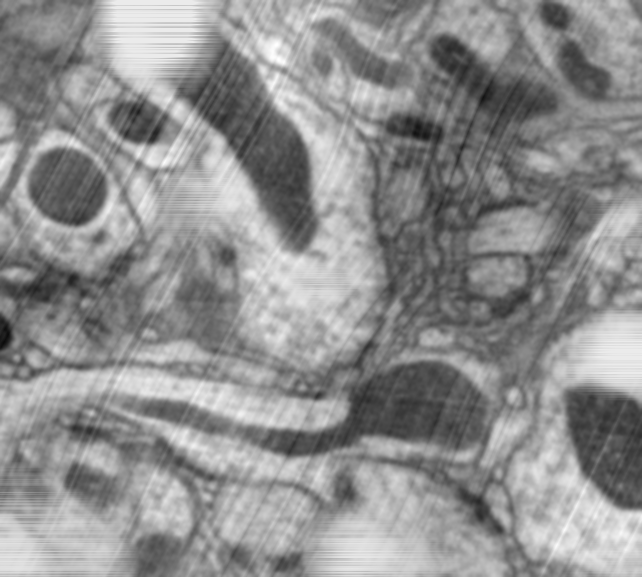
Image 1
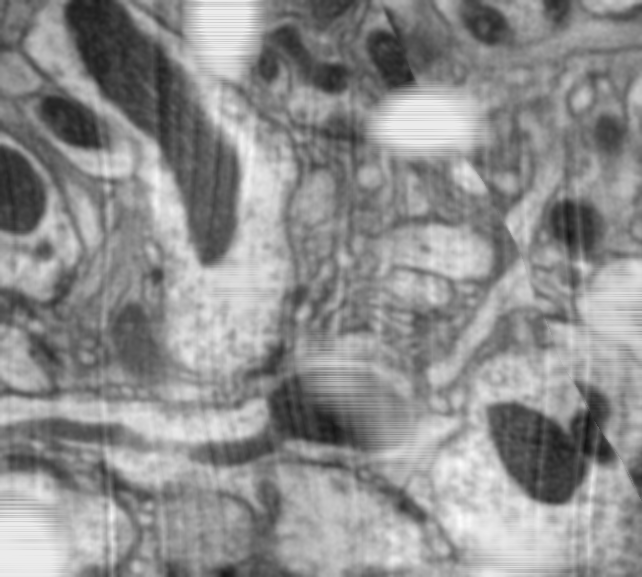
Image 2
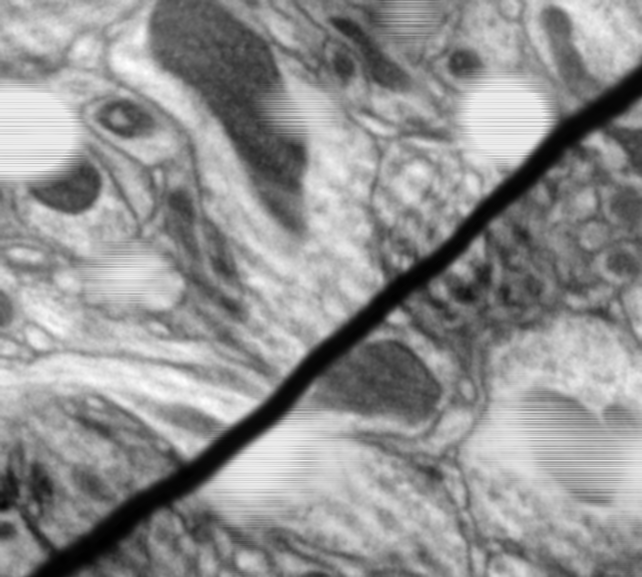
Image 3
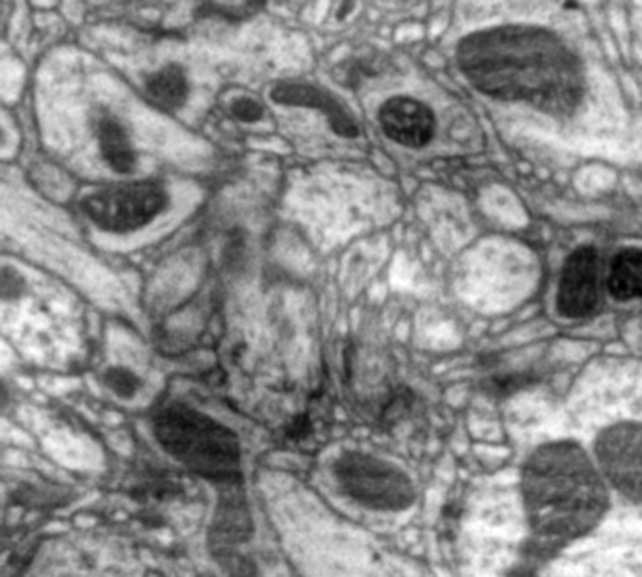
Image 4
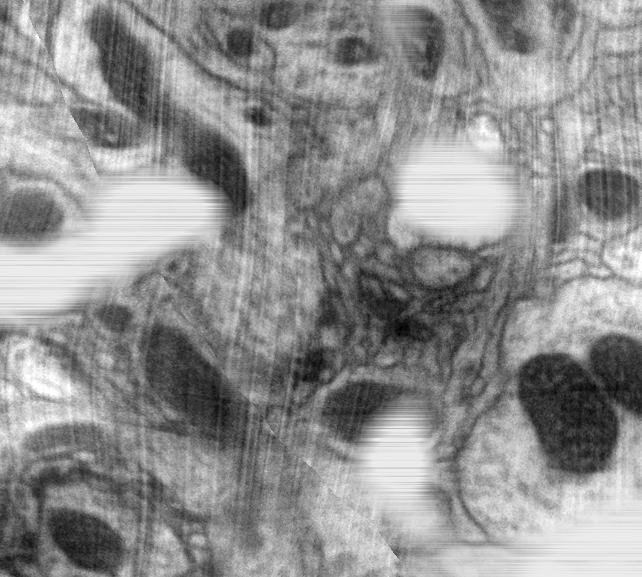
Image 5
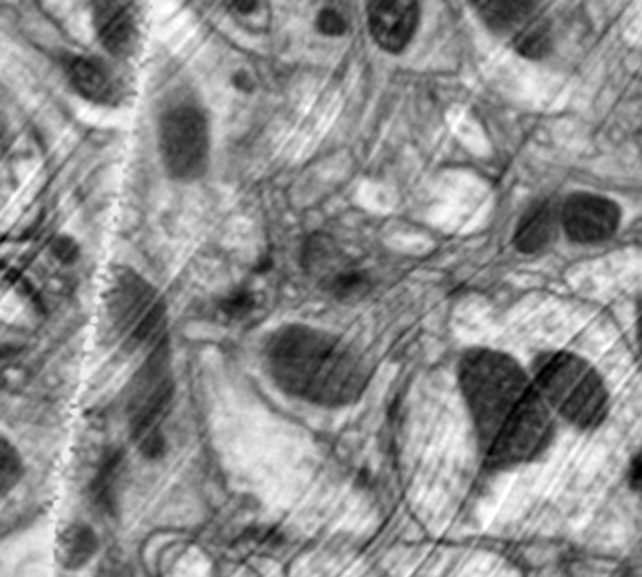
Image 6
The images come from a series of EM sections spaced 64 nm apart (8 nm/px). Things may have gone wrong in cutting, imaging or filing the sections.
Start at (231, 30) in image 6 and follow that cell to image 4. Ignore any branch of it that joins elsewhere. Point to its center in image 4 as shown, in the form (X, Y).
(275, 143)

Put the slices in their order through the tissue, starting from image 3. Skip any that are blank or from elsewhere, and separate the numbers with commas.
3, 1, 2, 5, 6, 4

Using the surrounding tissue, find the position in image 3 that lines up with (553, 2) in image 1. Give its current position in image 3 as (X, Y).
(558, 9)

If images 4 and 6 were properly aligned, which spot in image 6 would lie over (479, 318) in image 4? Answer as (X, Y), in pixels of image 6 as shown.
(445, 237)

